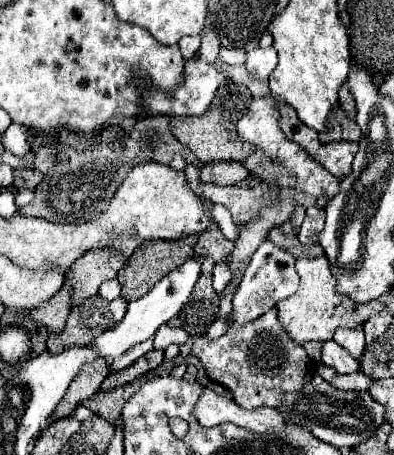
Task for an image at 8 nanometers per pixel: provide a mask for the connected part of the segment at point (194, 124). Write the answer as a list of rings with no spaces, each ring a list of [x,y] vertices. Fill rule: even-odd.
[[[231,84],[229,88],[221,88],[221,92],[217,92],[209,112],[205,112],[203,116],[173,116],[171,118],[171,132],[177,136],[177,140],[181,144],[185,144],[197,158],[199,162],[207,164],[213,160],[233,160],[233,162],[241,162],[247,156],[251,156],[255,152],[253,144],[243,142],[237,136],[237,122],[239,118],[247,112],[249,104],[251,104],[253,96],[245,86],[237,86]]]

